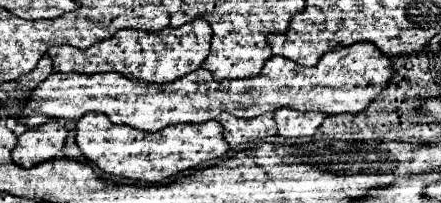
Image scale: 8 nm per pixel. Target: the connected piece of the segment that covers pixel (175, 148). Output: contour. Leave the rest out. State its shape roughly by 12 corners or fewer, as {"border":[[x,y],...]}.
{"border":[[103,113],[77,121],[81,153],[103,173],[161,183],[223,157],[215,119],[157,133]]}

